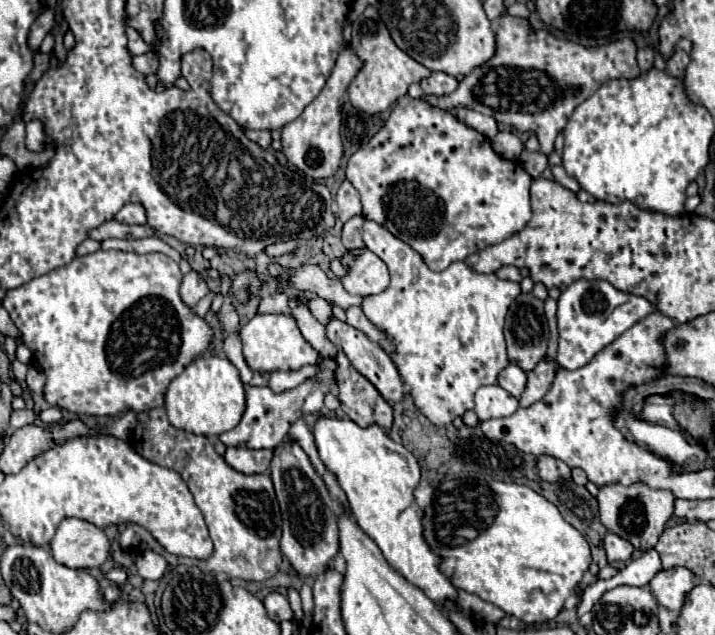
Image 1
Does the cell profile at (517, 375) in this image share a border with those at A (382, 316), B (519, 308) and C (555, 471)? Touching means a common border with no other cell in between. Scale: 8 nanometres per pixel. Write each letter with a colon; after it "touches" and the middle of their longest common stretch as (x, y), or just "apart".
A: touches (500, 371)
B: touches (518, 366)
C: apart

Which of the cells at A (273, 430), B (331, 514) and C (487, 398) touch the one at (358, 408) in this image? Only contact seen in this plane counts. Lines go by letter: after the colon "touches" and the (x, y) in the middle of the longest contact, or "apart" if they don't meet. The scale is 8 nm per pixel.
A: touches (335, 371)
B: apart
C: apart

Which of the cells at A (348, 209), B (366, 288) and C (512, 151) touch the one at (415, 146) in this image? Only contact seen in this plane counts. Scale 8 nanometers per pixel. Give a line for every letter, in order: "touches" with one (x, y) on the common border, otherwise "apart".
A: touches (356, 190)
B: apart
C: touches (499, 154)

